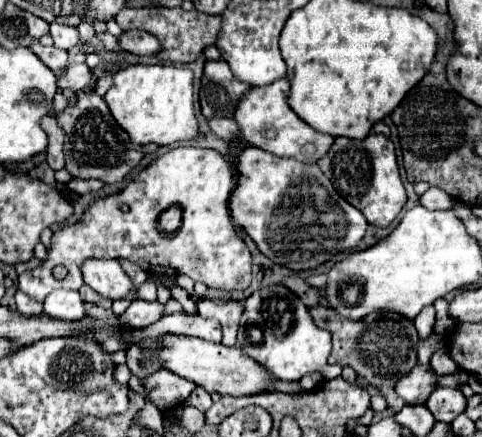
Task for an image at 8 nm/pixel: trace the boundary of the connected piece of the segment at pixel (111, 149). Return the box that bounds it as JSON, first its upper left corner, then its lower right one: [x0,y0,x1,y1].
[56,93,142,183]

